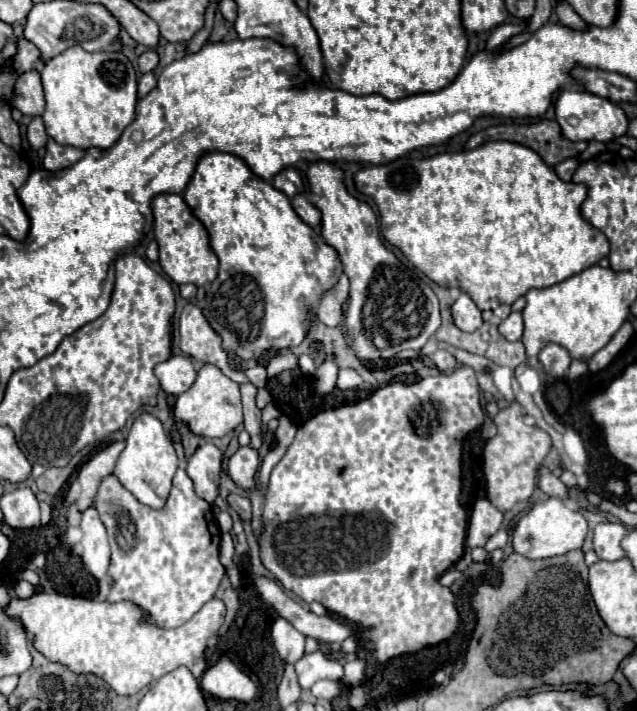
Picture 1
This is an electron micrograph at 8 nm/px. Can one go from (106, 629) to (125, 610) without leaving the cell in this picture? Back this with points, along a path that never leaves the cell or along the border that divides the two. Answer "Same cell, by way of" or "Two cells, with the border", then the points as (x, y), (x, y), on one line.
Same cell, by way of (125, 627)

